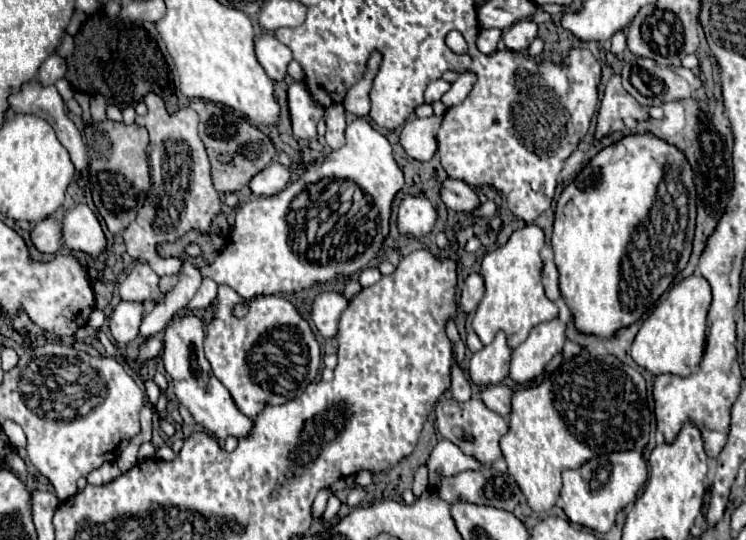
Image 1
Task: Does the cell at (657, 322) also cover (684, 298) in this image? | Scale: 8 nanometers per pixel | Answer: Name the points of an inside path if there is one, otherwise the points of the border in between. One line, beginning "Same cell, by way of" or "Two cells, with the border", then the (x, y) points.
Same cell, by way of (685, 338)

